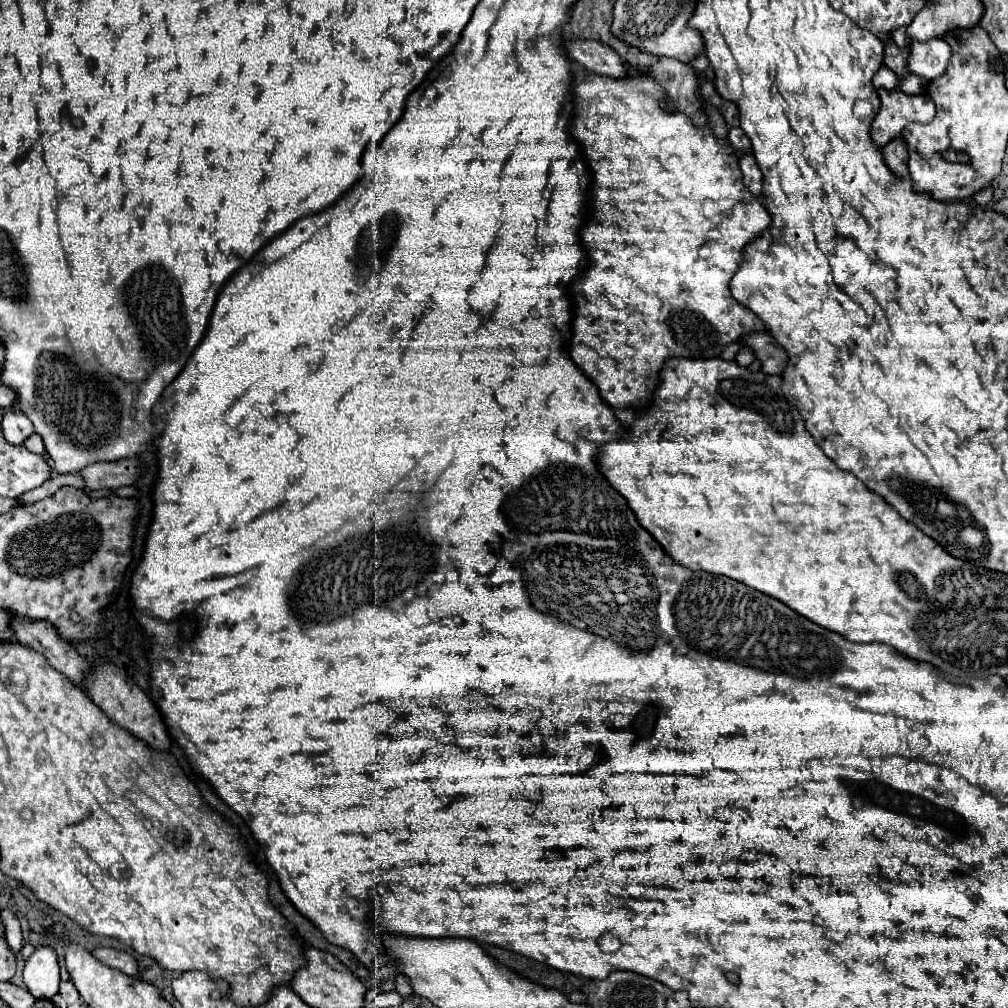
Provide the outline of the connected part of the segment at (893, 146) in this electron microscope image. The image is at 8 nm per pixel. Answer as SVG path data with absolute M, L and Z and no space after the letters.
M898 136L894 138L894 142L888 142L882 148L882 156L884 162L888 164L888 168L900 176L900 178L908 178L908 166L906 166L906 158L908 158L908 146L904 144L904 138Z

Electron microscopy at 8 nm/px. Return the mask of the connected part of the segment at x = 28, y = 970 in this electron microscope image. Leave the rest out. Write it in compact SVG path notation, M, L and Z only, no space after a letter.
M36 948L36 952L26 960L24 984L34 998L52 998L58 992L60 970L54 948Z

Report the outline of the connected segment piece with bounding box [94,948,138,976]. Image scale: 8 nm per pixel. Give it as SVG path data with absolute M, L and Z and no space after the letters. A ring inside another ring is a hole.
M96 948L94 956L100 962L104 962L106 966L116 968L116 970L128 974L128 976L134 976L138 972L136 960L130 954L126 954L126 952L118 952L118 950L112 950L112 948Z

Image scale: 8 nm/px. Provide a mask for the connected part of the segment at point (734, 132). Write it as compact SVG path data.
M732 128L730 134L728 134L728 140L734 148L738 148L740 152L750 152L752 146L750 146L750 138L746 136L746 132L742 128Z

